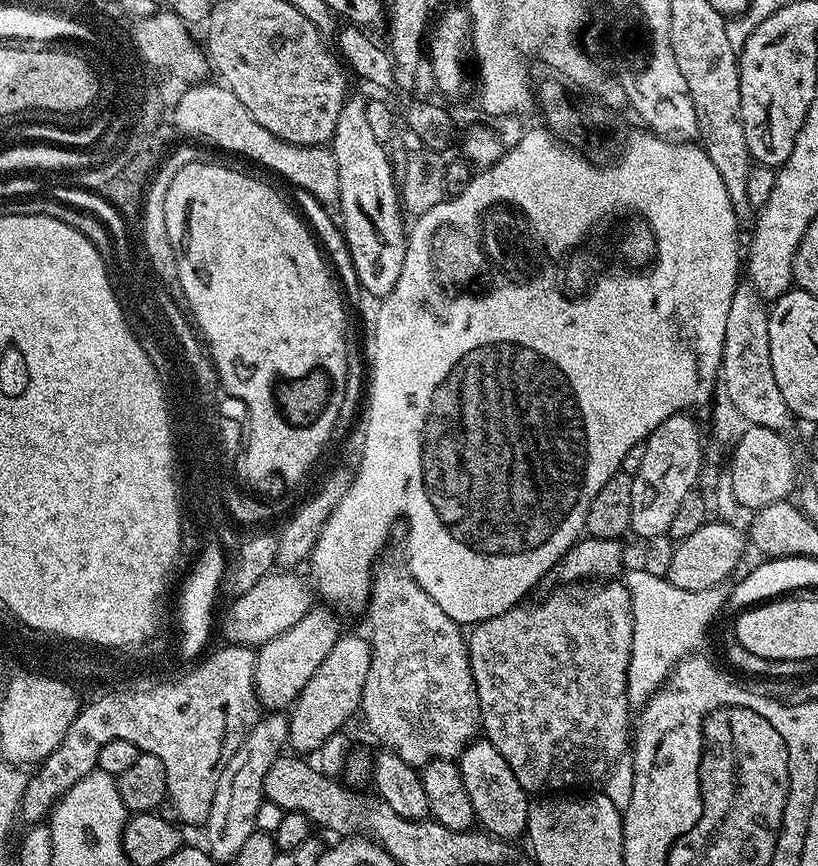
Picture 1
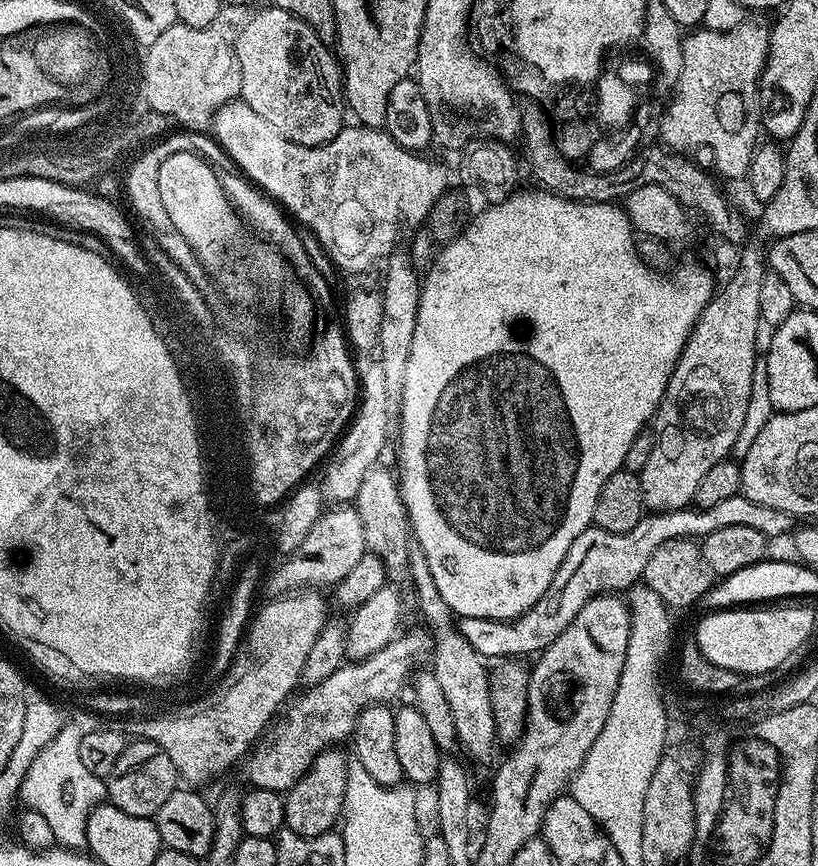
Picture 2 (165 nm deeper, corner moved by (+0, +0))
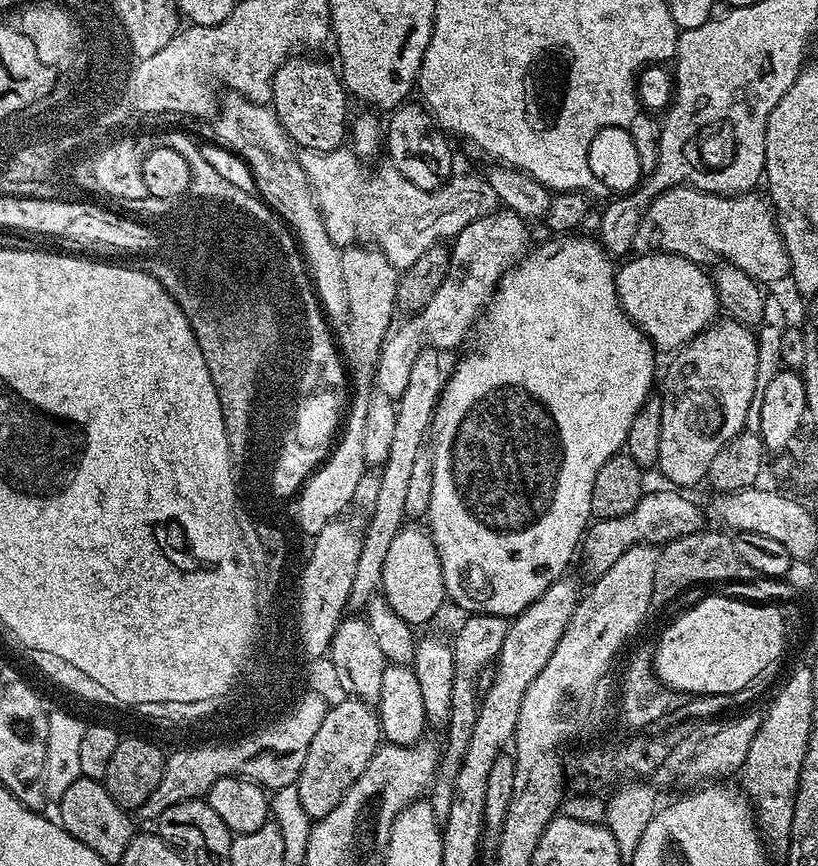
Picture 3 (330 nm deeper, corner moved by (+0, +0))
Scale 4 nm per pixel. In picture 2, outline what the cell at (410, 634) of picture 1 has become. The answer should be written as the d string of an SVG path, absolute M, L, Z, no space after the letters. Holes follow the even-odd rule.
M374 466L366 478L362 478L362 487L354 501L358 518L362 518L362 534L364 547L382 558L384 567L389 573L403 573L408 567L408 542L410 539L410 525L408 512L400 498L400 486L395 475L392 476L384 466Z

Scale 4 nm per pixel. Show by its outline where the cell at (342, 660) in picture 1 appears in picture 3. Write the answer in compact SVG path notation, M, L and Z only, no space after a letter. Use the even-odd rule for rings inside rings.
M405 526L398 534L394 534L394 542L390 542L390 550L386 553L386 566L382 566L382 595L388 599L390 606L394 606L394 614L402 618L407 624L419 626L436 616L436 611L446 604L444 578L442 576L442 562L438 558L438 550L431 535L423 527Z

